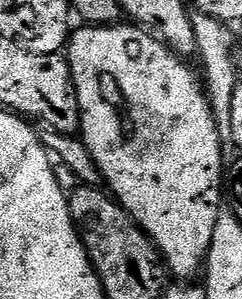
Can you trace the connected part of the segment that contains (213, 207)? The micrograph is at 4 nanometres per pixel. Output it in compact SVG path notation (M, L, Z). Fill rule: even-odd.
M81 25L81 28L78 26L69 36L67 58L69 60L69 68L73 74L73 84L79 97L79 105L81 106L81 129L79 135L85 144L85 148L91 153L95 165L99 165L101 178L107 184L107 187L109 183L110 188L108 187L108 190L112 192L117 202L128 211L129 216L136 221L137 226L149 236L154 247L157 248L164 266L168 270L169 267L173 270L173 279L177 281L189 281L194 278L192 275L196 271L198 274L202 270L203 260L209 254L211 237L215 233L215 221L221 216L223 210L223 191L222 188L221 191L217 188L220 183L221 186L223 183L221 138L217 132L215 117L209 104L208 94L202 80L199 78L198 72L196 70L193 72L185 64L188 62L176 54L169 53L166 59L161 59L161 51L163 52L161 40L156 35L146 31L145 28L136 25L128 25L129 27L121 26L94 27L92 25Z

